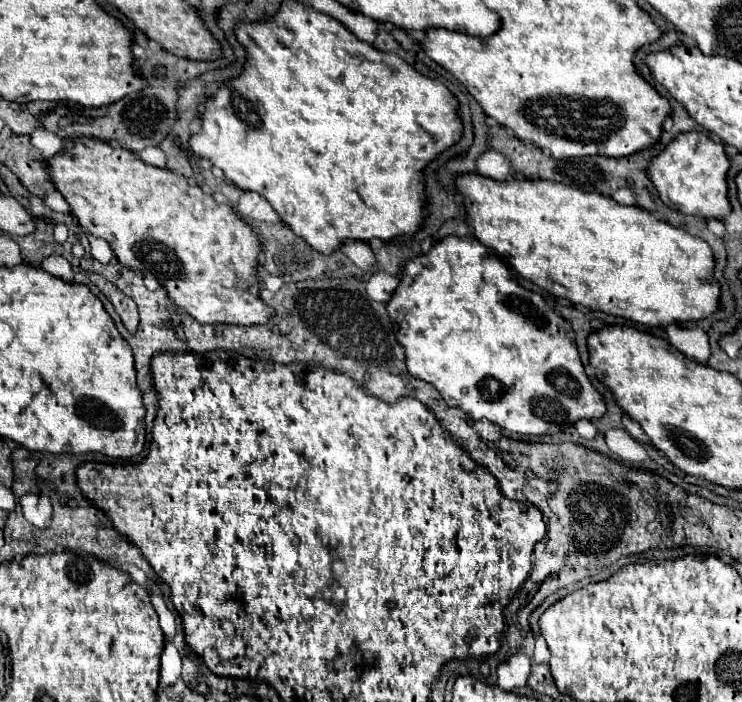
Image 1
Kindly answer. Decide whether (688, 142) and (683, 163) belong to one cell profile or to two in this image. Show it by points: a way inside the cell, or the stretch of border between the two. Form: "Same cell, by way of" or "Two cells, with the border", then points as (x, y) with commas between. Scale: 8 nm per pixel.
Same cell, by way of (684, 153)

